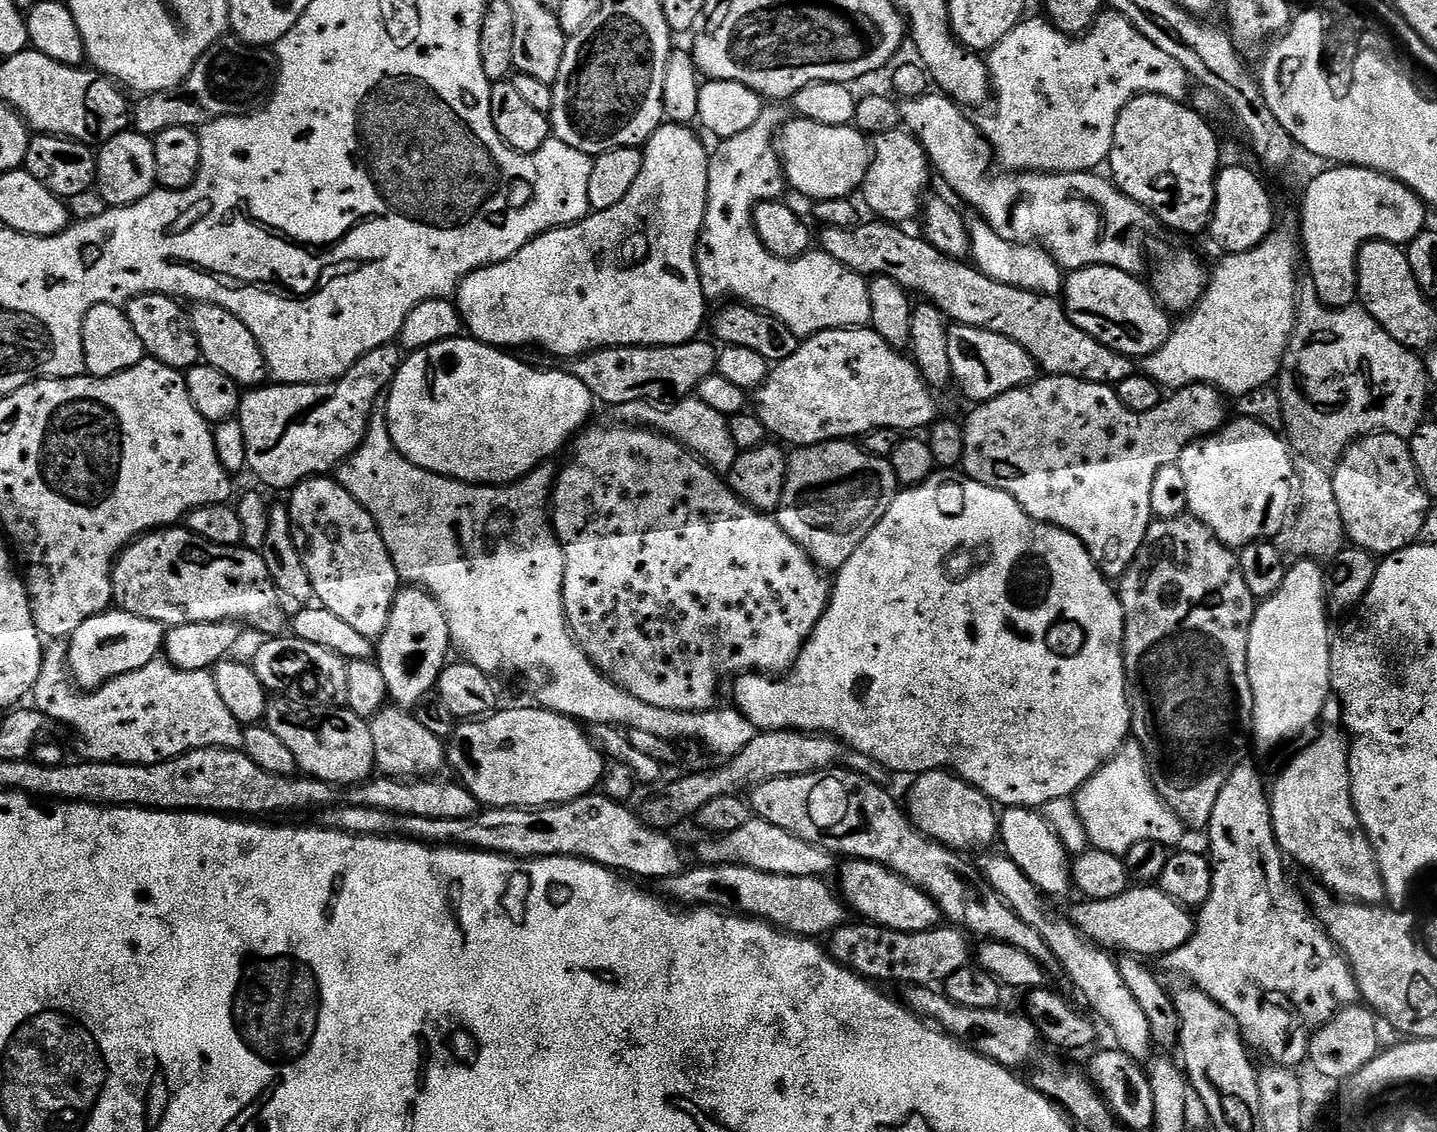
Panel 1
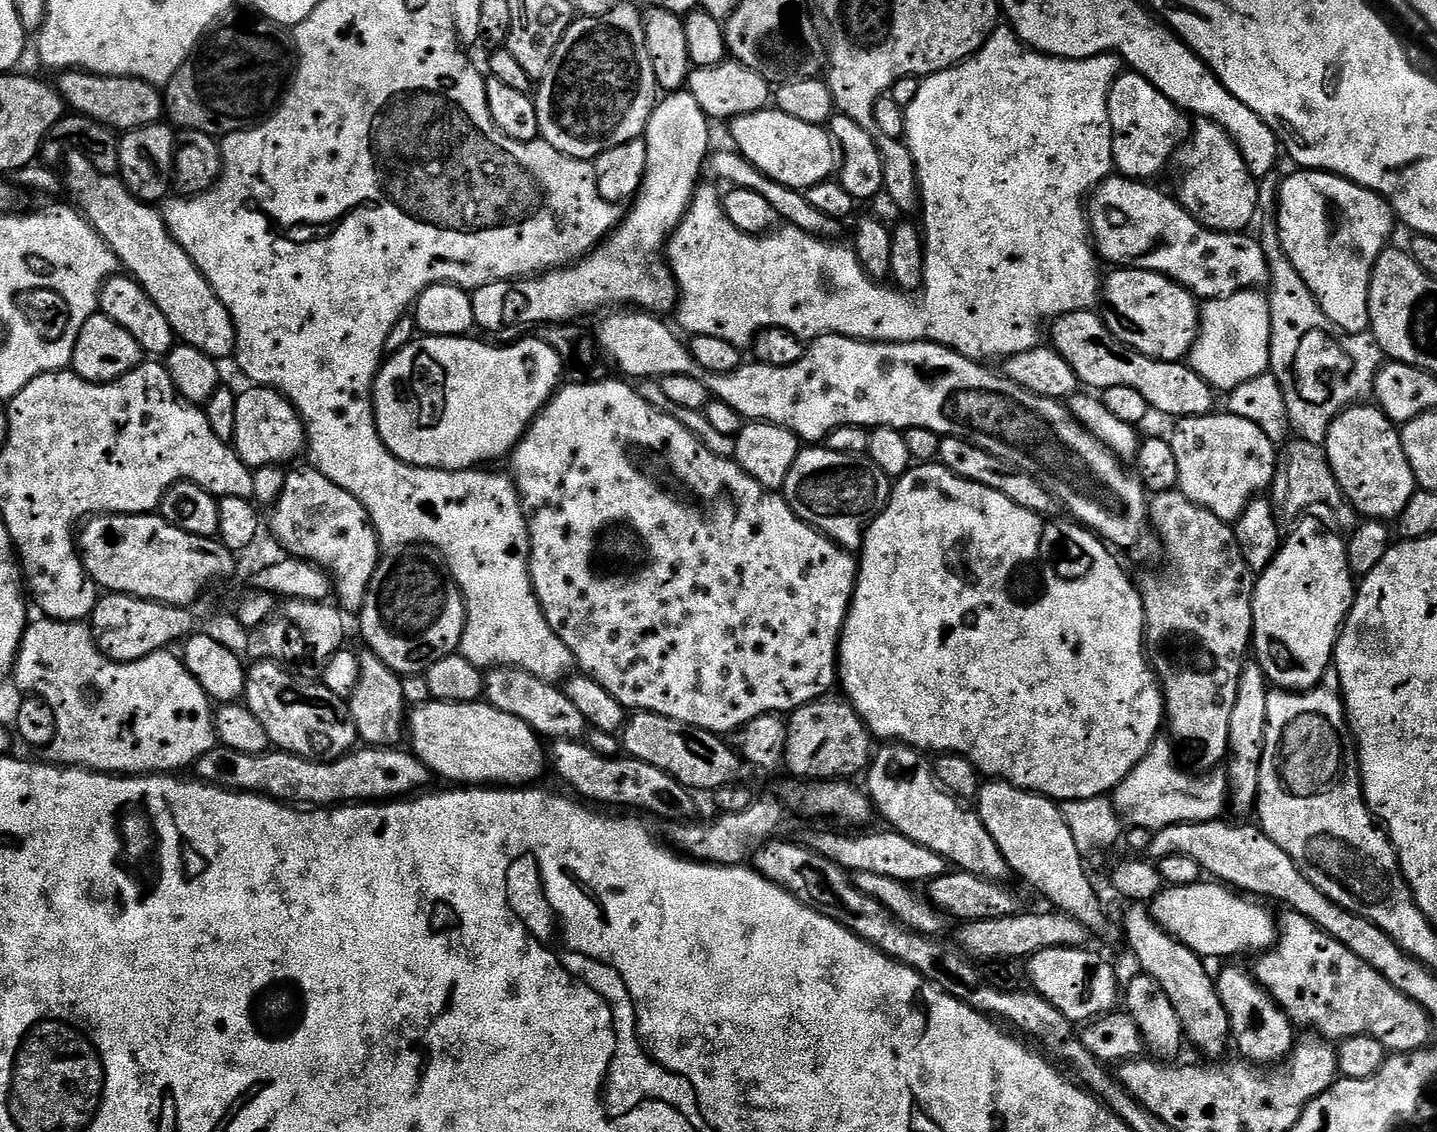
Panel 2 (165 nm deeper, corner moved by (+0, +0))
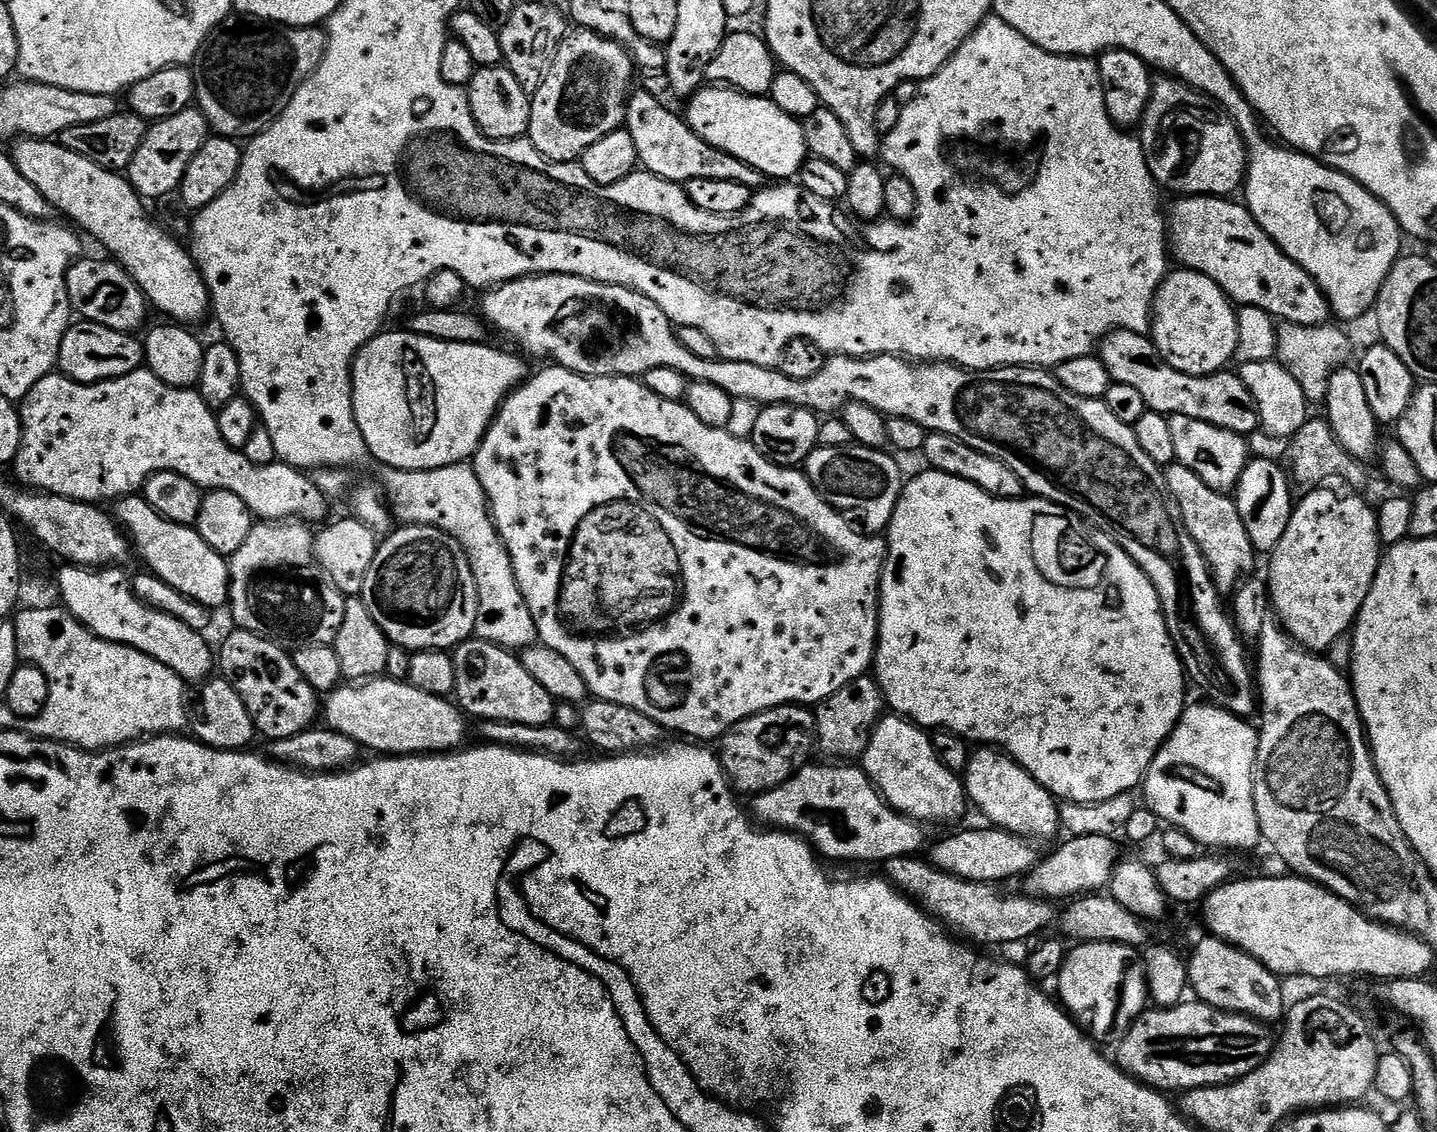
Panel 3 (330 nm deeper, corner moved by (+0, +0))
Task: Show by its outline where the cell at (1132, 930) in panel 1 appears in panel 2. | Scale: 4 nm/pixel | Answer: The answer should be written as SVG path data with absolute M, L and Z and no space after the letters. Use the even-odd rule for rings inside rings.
M1209 883L1161 888L1159 894L1150 902L1150 911L1157 926L1190 950L1194 950L1201 958L1240 956L1243 952L1259 954L1276 943L1278 920L1263 908L1263 903L1223 883Z

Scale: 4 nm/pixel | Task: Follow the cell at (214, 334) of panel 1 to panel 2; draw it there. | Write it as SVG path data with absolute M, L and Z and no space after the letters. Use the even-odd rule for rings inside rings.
M76 154L73 157L73 160L68 164L68 169L62 172L66 192L76 199L75 207L92 225L92 229L110 245L119 267L140 283L142 290L146 290L146 294L150 294L154 306L158 306L158 310L162 310L162 314L166 314L166 322L170 322L177 341L202 350L202 354L206 354L217 362L224 362L227 356L229 359L236 351L234 321L230 318L226 306L222 306L218 294L214 294L208 279L198 270L198 266L194 266L194 262L186 254L186 250L182 250L182 246L170 234L161 209L134 196L119 175L103 176L98 170L94 170L94 166L85 156Z

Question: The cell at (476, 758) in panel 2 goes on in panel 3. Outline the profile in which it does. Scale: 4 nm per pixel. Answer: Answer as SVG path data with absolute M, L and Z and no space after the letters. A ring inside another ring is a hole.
M387 678L348 682L327 693L322 720L327 727L354 738L361 749L389 756L451 754L465 747L470 723L451 699L426 694L426 690L418 690L410 683Z

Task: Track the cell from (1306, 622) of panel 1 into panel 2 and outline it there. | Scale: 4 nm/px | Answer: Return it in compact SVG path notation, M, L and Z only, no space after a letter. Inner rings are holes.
M1312 518L1301 519L1300 523L1289 531L1292 533L1290 533L1289 536L1287 533L1287 535L1283 537L1274 562L1270 562L1268 569L1255 577L1254 583L1256 589L1252 595L1252 642L1254 645L1255 663L1259 664L1265 676L1268 677L1269 681L1271 681L1277 689L1286 692L1307 692L1317 687L1317 685L1323 681L1326 673L1329 671L1330 665L1333 663L1336 641L1340 638L1340 629L1344 627L1344 620L1347 618L1348 612L1352 608L1352 601L1356 599L1356 590L1358 587L1357 581L1354 579L1352 567L1348 561L1348 546L1345 537L1341 535L1339 531L1333 530L1331 527L1328 529L1320 520L1308 519Z

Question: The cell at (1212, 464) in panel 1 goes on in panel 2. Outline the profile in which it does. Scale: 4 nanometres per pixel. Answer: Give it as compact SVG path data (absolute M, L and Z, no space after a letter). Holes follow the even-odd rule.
M1217 414L1186 416L1175 421L1176 429L1170 433L1170 439L1174 446L1174 459L1178 462L1178 491L1182 494L1186 494L1186 498L1190 498L1190 502L1194 502L1198 506L1210 510L1210 514L1216 515L1217 518L1235 522L1239 520L1240 515L1246 510L1246 506L1250 506L1252 500L1257 499L1261 494L1267 493L1269 489L1271 489L1276 478L1278 448L1277 445L1273 444L1270 438L1266 438L1266 434L1262 434L1262 430L1258 430L1258 426L1254 426L1254 422L1246 422L1246 418L1238 418L1231 414L1223 414L1224 416L1216 415Z

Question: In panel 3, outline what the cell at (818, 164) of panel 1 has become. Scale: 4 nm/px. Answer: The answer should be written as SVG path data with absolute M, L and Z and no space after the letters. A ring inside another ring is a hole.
M704 86L687 101L687 104L686 119L694 134L698 134L698 138L758 169L766 178L772 179L773 176L773 181L787 181L795 177L805 160L809 159L803 123L796 117L778 110L778 106L774 106L774 102L768 96L747 96L745 92L735 92L733 88Z

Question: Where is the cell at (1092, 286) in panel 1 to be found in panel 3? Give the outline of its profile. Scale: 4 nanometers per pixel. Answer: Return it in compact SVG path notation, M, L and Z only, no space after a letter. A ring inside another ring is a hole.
M1169 271L1152 305L1150 339L1161 358L1174 370L1191 376L1213 376L1233 363L1236 351L1236 313L1233 301L1206 274Z

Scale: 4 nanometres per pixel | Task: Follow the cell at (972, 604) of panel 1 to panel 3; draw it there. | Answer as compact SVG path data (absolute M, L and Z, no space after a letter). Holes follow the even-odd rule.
M923 470L912 481L905 483L900 489L900 497L894 506L894 514L890 518L886 529L886 543L888 553L884 559L884 569L880 579L880 629L876 639L876 659L874 661L874 675L876 681L880 683L880 689L884 692L887 707L897 716L903 716L905 720L911 720L913 724L919 724L925 730L943 730L951 732L954 736L961 736L976 746L991 746L994 749L1003 750L1016 760L1021 767L1025 768L1029 774L1039 782L1045 790L1051 792L1060 802L1070 804L1098 804L1104 803L1108 799L1115 798L1124 793L1131 793L1141 787L1143 778L1148 772L1148 768L1154 762L1158 750L1168 741L1168 736L1174 730L1178 718L1184 713L1186 699L1184 700L1184 684L1186 685L1186 673L1184 664L1180 660L1180 655L1176 653L1176 647L1172 641L1170 630L1166 626L1164 611L1160 605L1158 594L1146 578L1146 574L1118 546L1116 541L1111 540L1102 530L1092 527L1083 516L1076 512L1071 512L1068 508L1058 506L1049 500L1039 498L1017 498L1014 500L998 500L996 497L986 494L978 486L966 482L962 478L954 478L945 472L935 470Z

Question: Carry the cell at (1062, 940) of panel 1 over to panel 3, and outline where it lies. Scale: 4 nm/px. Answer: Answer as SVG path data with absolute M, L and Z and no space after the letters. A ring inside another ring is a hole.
M881 716L872 732L870 746L864 751L862 767L895 812L909 816L921 825L952 824L970 811L965 781L942 766L932 745L932 736L919 724L913 724L903 716Z

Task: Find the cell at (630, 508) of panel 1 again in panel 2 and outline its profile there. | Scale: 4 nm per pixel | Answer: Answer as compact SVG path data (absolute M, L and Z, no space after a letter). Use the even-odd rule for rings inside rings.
M597 379L590 384L565 383L557 391L556 395L549 400L547 406L533 418L532 425L528 427L524 437L517 442L510 453L510 461L512 460L510 475L516 482L517 490L520 491L520 502L524 506L524 517L528 519L528 533L532 543L532 553L528 559L528 565L532 575L534 594L538 598L546 622L552 627L552 632L558 638L562 638L562 642L566 642L566 646L572 651L572 659L578 665L579 671L585 676L594 678L594 682L606 686L606 690L610 690L610 694L614 694L614 698L618 698L618 702L622 702L622 706L626 710L653 712L659 716L674 718L678 722L686 722L690 726L698 726L702 730L710 730L717 734L729 734L728 732L734 731L735 728L736 731L743 729L744 725L749 724L759 716L791 714L795 708L800 708L803 704L809 704L811 700L817 700L820 696L829 695L838 684L840 635L844 629L844 623L848 617L848 608L852 604L852 595L856 589L857 557L853 553L847 552L845 548L840 547L839 544L835 544L829 536L822 535L817 528L812 528L802 518L798 518L798 514L794 514L794 510L787 504L779 491L763 488L761 484L754 482L754 478L750 478L750 474L746 474L736 465L735 459L719 456L711 452L697 438L691 427L688 429L682 421L675 420L671 416L671 414L673 415L671 411L668 411L669 413L663 412L662 409L648 404L647 398L639 396L628 385L631 383L625 382L623 379L604 379Z

